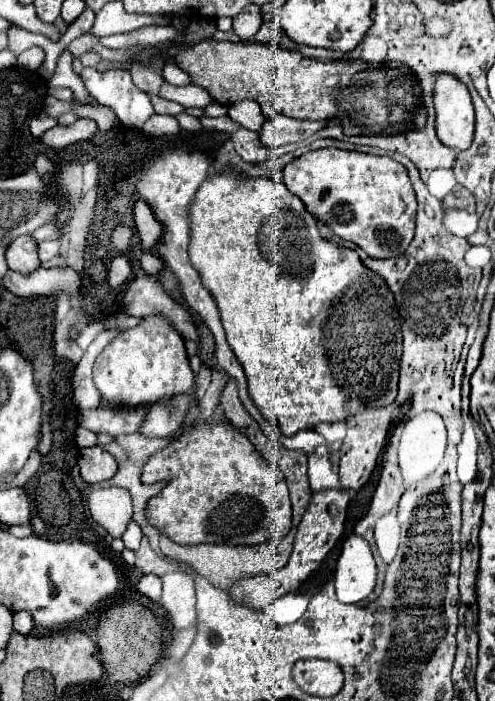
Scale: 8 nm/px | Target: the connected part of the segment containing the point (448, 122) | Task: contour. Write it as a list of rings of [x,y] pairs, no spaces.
[[[440,73],[434,81],[432,99],[438,139],[456,151],[468,149],[474,135],[474,107],[466,85],[456,77]]]

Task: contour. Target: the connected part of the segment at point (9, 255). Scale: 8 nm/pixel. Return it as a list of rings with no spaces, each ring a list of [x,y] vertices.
[[[32,237],[14,239],[6,251],[6,261],[12,271],[24,273],[24,275],[32,273],[34,269],[40,269],[38,243]]]

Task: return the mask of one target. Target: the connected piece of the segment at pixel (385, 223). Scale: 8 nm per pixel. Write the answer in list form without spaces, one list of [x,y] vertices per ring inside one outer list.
[[[334,147],[316,149],[300,155],[298,159],[294,159],[284,167],[284,185],[302,199],[308,213],[316,215],[316,219],[324,221],[338,237],[358,245],[374,259],[386,259],[404,253],[414,237],[414,221],[416,221],[414,189],[410,185],[406,167],[390,157],[374,157]]]

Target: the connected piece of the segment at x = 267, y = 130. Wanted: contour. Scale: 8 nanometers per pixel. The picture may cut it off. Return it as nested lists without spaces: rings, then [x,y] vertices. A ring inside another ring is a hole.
[[[284,115],[266,119],[260,131],[260,139],[268,147],[280,147],[286,143],[296,143],[304,141],[322,127],[326,127],[328,121],[300,121],[300,119],[290,119]]]

